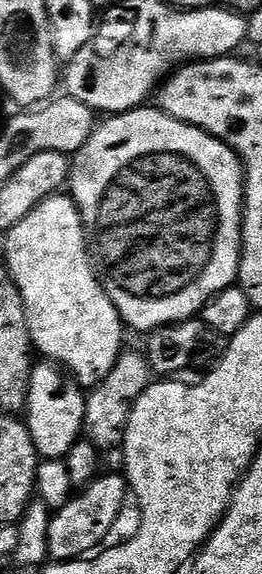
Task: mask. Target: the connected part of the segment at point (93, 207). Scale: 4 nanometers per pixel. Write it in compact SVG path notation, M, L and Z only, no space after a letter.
M140 106L131 112L120 112L112 115L110 118L96 127L95 132L89 138L89 142L85 142L85 146L81 146L81 150L74 153L71 160L71 175L69 177L69 192L73 197L75 204L79 207L79 213L83 219L83 227L87 229L87 239L89 241L89 251L93 257L94 267L97 269L98 275L101 277L101 283L107 289L107 297L113 302L113 306L119 312L119 317L128 329L136 328L139 332L154 333L160 328L166 328L169 324L179 324L182 320L190 320L198 317L203 311L203 307L216 296L221 294L221 290L232 287L239 278L239 260L243 257L243 202L245 199L245 169L239 155L228 146L223 140L219 140L215 136L211 136L205 130L201 130L192 124L181 122L177 118L173 118L168 112L164 112L155 106Z

